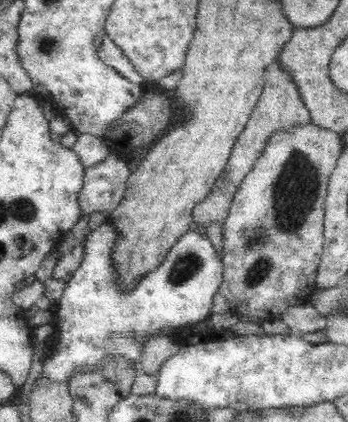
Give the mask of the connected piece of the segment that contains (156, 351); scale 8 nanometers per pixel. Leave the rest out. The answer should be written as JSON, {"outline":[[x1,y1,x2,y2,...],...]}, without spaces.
{"outline":[[152,336,146,346,144,354,140,358,139,369,146,374,157,375,162,364,174,356,180,350,180,346,169,336]]}

